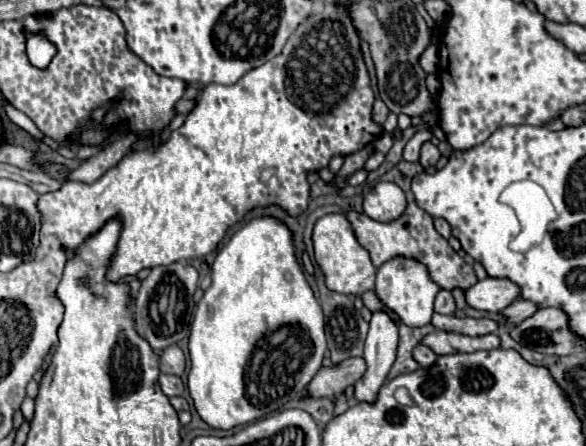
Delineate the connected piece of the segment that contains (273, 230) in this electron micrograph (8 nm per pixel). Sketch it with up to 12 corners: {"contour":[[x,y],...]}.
{"contour":[[292,230],[218,252],[188,390],[214,430],[304,394],[324,314]]}

